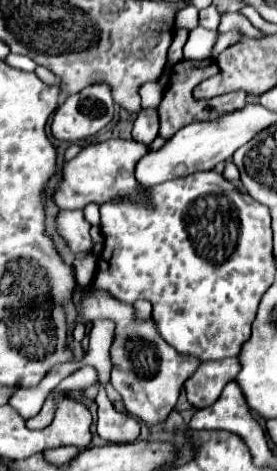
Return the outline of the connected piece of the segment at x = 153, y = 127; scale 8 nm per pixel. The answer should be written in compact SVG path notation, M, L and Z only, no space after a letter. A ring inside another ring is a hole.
M143 109L137 113L137 119L133 123L133 139L139 143L149 145L159 131L159 117L155 109Z

